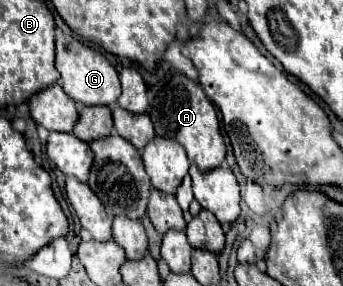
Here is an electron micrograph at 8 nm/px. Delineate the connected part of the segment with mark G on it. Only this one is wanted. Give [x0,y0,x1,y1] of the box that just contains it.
[55,33,121,105]

